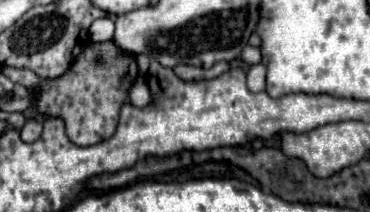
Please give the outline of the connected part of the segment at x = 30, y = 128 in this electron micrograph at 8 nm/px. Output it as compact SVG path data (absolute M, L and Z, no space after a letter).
M28 119L28 121L24 123L24 127L20 129L20 137L22 137L26 143L36 141L36 139L40 137L40 133L42 133L42 123L36 121L36 119Z

